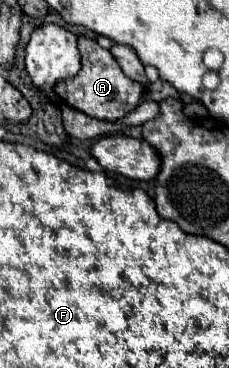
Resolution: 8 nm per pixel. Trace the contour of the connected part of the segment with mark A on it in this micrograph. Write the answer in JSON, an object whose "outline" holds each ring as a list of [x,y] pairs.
{"outline":[[[84,35],[78,37],[78,49],[80,49],[80,63],[82,63],[80,73],[76,73],[78,77],[68,77],[56,83],[58,99],[102,121],[116,121],[124,117],[126,113],[130,113],[138,105],[138,101],[144,97],[146,87],[126,77],[120,65],[116,63],[116,59],[112,57],[112,53],[108,49],[102,49],[94,39],[88,39]]]}

